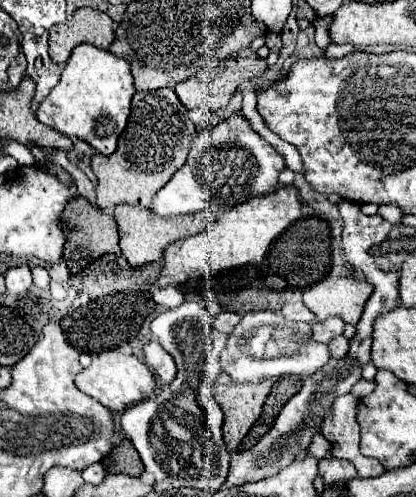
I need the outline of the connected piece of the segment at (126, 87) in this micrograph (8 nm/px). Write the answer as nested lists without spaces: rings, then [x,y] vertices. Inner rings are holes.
[[[78,45],[62,71],[58,85],[38,105],[36,115],[44,125],[90,143],[102,155],[112,155],[116,151],[116,141],[126,127],[134,93],[134,77],[126,59],[94,45]]]

